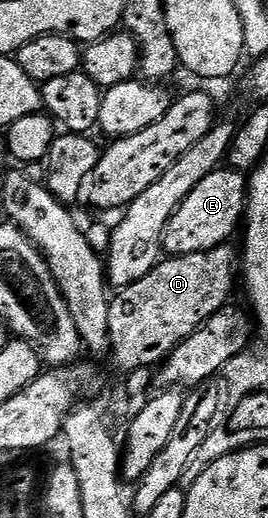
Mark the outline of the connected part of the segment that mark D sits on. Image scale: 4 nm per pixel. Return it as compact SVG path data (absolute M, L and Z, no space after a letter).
M225 243L201 254L160 259L145 278L118 289L109 310L110 355L115 356L124 373L130 374L134 368L151 368L166 360L181 341L225 307L235 280L237 284L237 252L231 247Z

